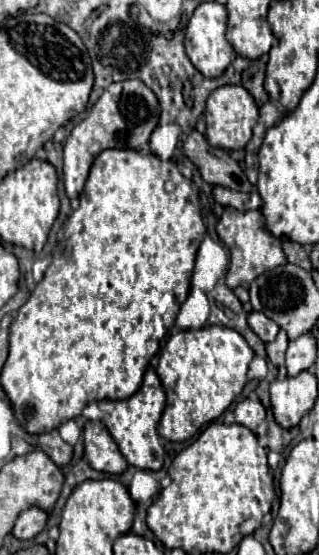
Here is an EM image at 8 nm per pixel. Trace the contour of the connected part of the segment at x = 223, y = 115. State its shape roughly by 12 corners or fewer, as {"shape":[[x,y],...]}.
{"shape":[[242,85],[214,89],[206,105],[206,139],[244,149],[258,105]]}

